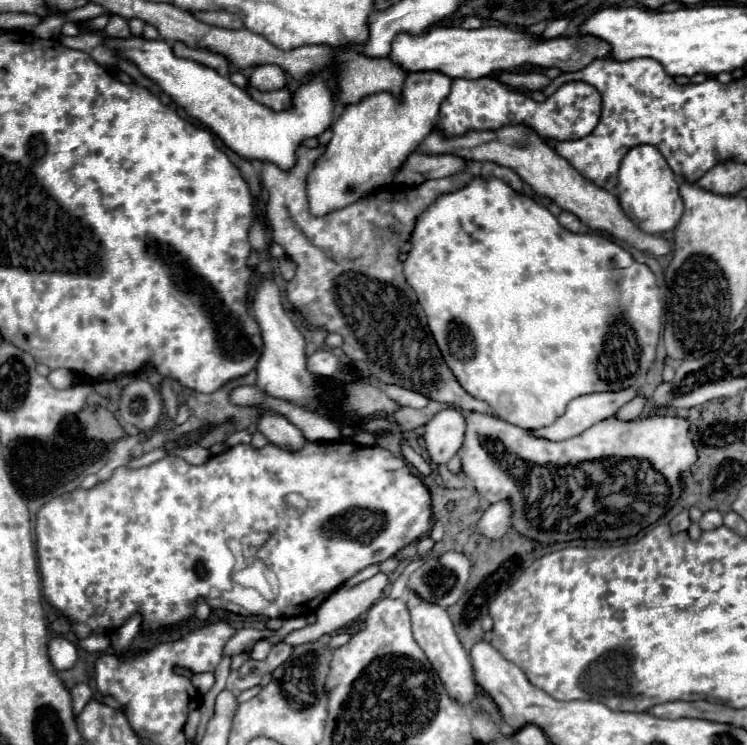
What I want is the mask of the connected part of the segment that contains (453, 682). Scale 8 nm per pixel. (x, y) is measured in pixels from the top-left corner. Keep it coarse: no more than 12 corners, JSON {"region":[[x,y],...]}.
{"region":[[410,593],[414,639],[458,705],[478,695],[446,609]]}

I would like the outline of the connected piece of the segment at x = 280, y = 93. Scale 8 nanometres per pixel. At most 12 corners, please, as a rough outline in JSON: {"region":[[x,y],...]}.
{"region":[[288,89],[248,93],[258,103],[272,111],[292,107],[292,93]]}

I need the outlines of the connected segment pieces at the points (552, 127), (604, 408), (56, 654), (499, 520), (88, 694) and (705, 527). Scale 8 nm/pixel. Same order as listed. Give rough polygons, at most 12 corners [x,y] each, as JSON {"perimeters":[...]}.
{"perimeters":[[[492,77],[454,79],[436,127],[528,123],[560,141],[600,121],[600,93],[564,83],[544,103]],[[640,387],[576,397],[554,425],[534,433],[552,441],[576,437],[612,417]],[[66,637],[48,643],[48,655],[56,671],[74,667],[76,647]],[[494,503],[476,529],[500,539],[510,529],[510,503]],[[86,683],[70,689],[72,711],[76,717],[92,699],[92,689]],[[706,511],[698,521],[702,531],[722,525],[718,511]]]}

